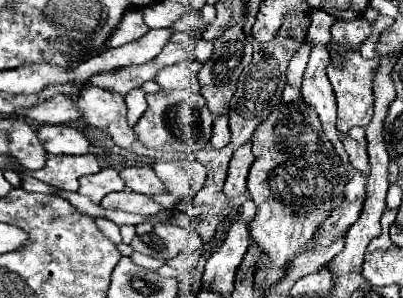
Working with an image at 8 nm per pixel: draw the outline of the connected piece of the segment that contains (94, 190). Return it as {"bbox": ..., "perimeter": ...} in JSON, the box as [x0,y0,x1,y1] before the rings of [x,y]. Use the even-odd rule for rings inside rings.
{"bbox":[80,169,126,203],"perimeter":[[[102,169],[100,173],[94,175],[86,175],[80,179],[80,195],[90,197],[94,203],[100,203],[100,199],[112,191],[124,191],[126,185],[124,181],[118,177],[118,171],[114,169]]]}

